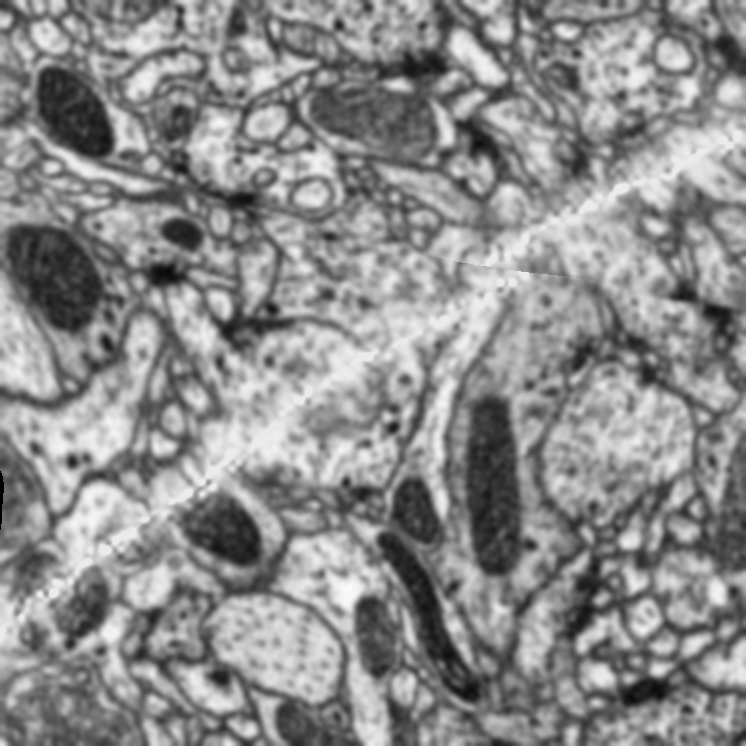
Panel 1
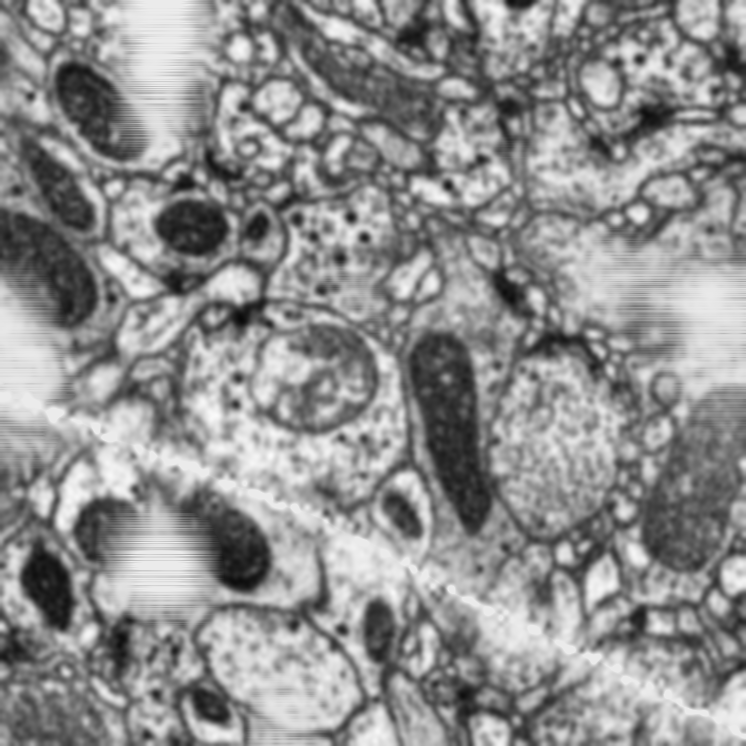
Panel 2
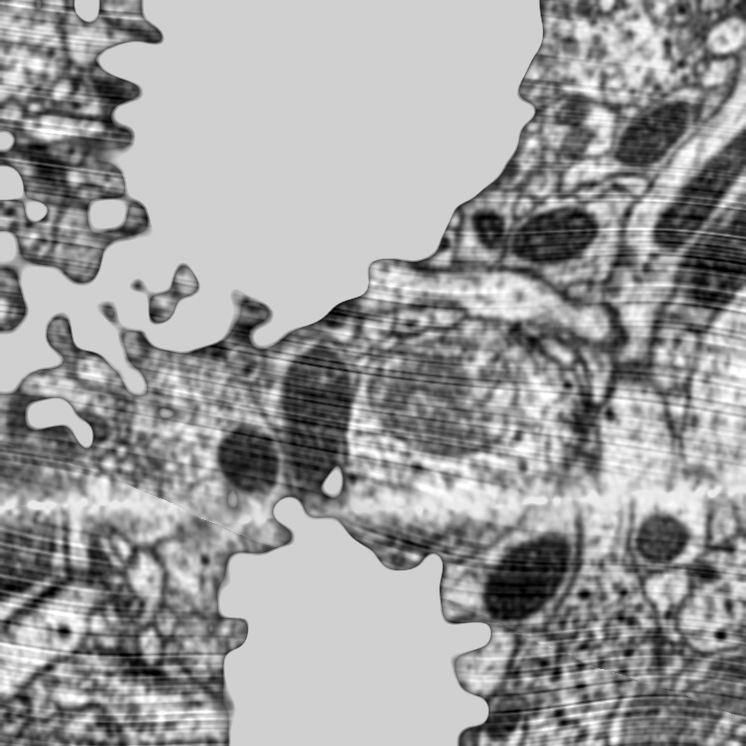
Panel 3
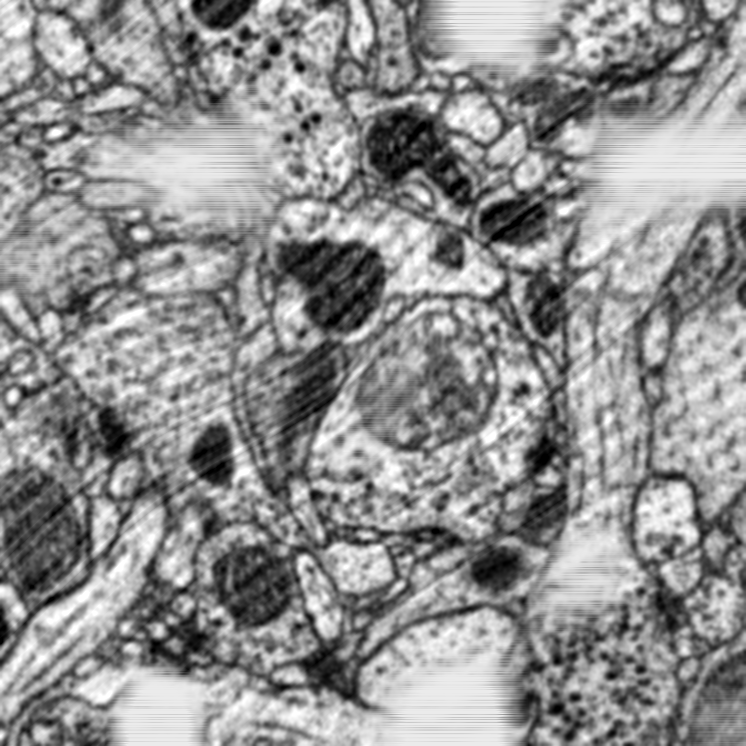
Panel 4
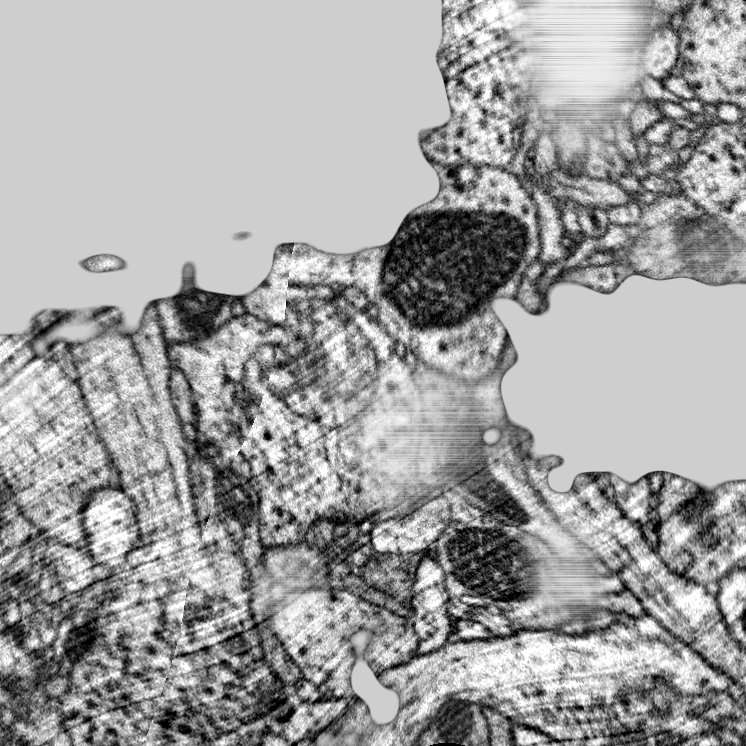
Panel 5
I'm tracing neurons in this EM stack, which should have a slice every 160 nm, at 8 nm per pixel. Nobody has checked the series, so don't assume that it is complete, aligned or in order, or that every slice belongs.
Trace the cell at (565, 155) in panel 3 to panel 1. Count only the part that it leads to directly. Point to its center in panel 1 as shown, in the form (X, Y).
(176, 112)

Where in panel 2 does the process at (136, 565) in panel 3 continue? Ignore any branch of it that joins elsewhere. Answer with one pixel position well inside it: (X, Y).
(566, 596)

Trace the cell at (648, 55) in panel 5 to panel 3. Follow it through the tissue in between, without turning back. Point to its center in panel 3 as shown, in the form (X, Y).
(89, 40)

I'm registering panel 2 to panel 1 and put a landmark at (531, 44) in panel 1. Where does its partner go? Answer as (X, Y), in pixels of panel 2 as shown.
(559, 49)

